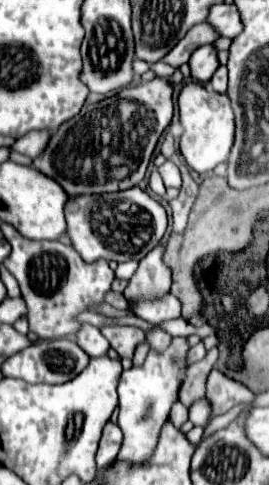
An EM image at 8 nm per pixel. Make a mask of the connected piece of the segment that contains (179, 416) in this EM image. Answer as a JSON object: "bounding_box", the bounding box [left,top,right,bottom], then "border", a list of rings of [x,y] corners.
{"bounding_box":[170,401,188,429],"border":[[[176,401],[176,403],[172,405],[172,411],[170,411],[170,421],[180,429],[180,425],[182,425],[186,419],[188,419],[188,409],[186,409],[180,401]]]}

